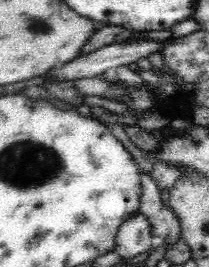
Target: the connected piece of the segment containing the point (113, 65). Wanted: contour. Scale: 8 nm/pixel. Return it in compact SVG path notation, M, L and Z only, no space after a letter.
M173 37L160 41L136 40L105 46L92 54L76 57L68 64L48 72L48 76L60 80L77 80L92 78L107 70L115 70L118 66L133 67L141 58L149 58L151 54L161 54L162 49L168 43L173 43L173 40Z

